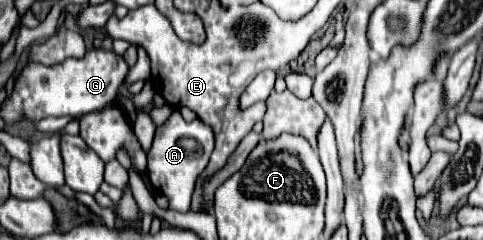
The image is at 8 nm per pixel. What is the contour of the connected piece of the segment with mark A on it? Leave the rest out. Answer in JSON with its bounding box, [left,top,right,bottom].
[146,109,214,213]

